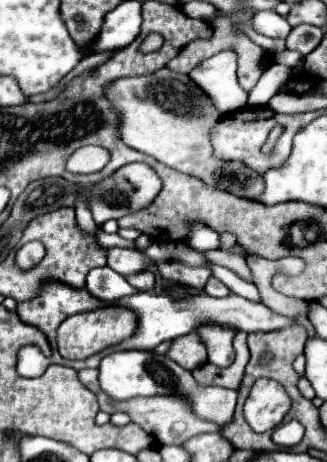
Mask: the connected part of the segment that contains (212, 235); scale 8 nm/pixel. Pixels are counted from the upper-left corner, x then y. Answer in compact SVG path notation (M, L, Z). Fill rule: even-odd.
M202 223L194 225L190 231L190 237L186 239L186 243L192 249L198 251L208 251L208 249L220 249L220 235L216 231L212 231L210 227L204 227Z

